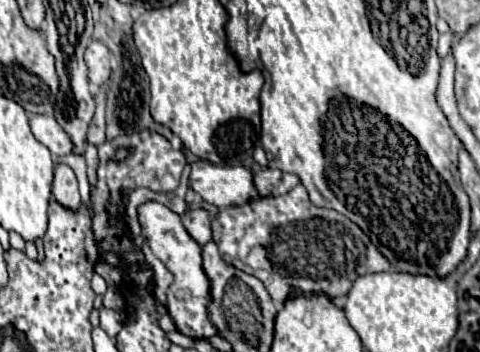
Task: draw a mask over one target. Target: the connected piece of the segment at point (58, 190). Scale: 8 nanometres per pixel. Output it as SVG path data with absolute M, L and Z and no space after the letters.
M56 164L54 168L54 182L52 182L52 196L66 208L78 210L80 206L80 194L78 194L78 182L70 166Z

